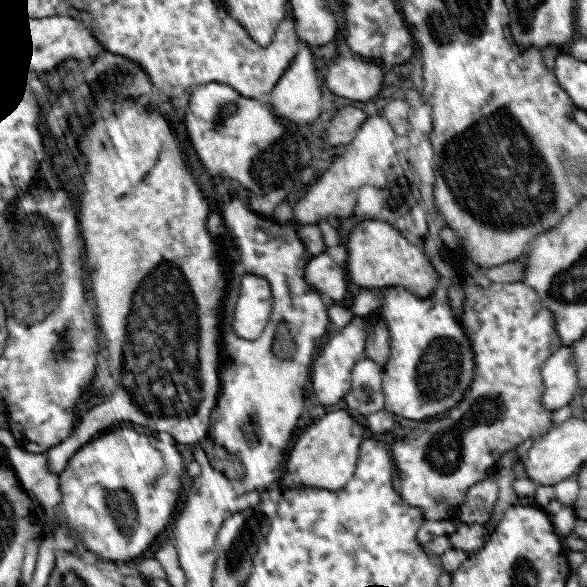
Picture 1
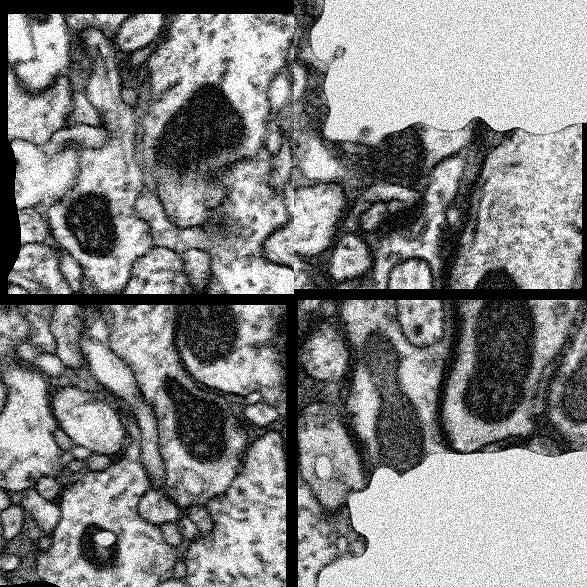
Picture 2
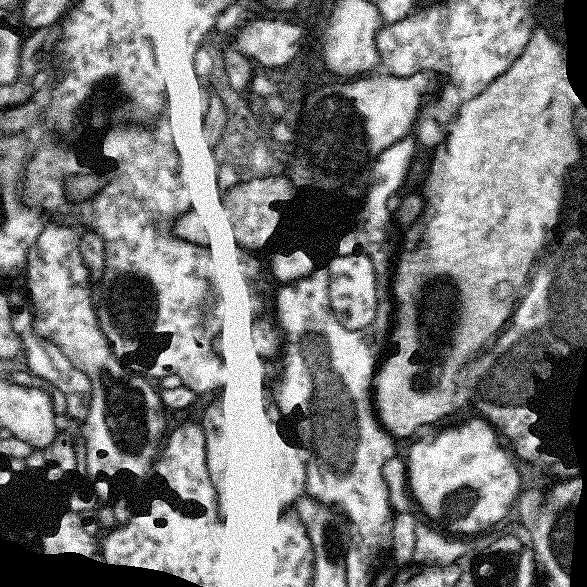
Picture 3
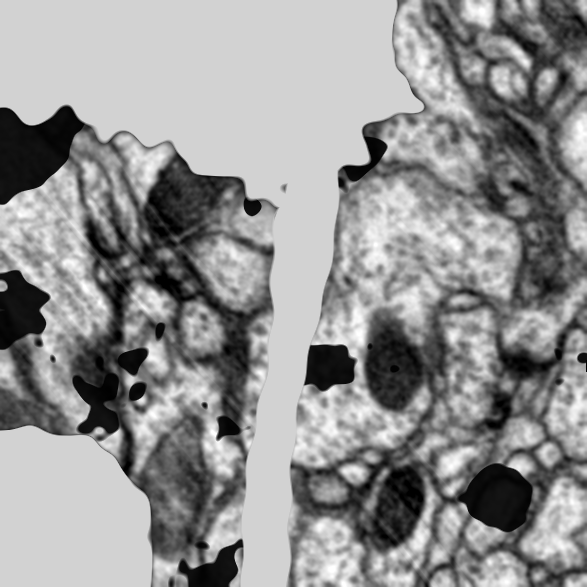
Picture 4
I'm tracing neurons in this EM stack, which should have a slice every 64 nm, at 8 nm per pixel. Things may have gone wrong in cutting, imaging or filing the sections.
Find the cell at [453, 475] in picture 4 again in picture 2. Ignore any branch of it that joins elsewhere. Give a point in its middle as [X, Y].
[110, 371]

